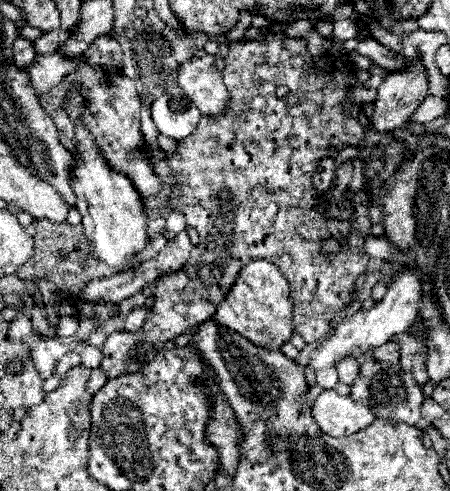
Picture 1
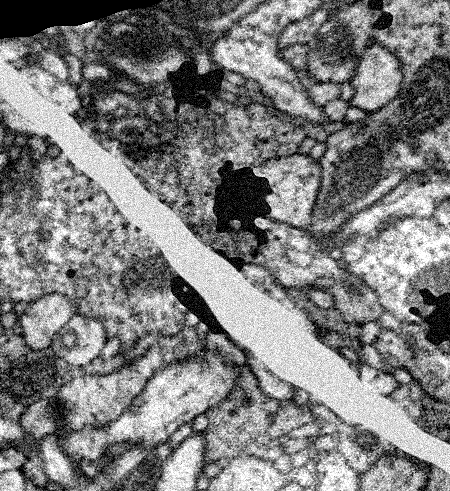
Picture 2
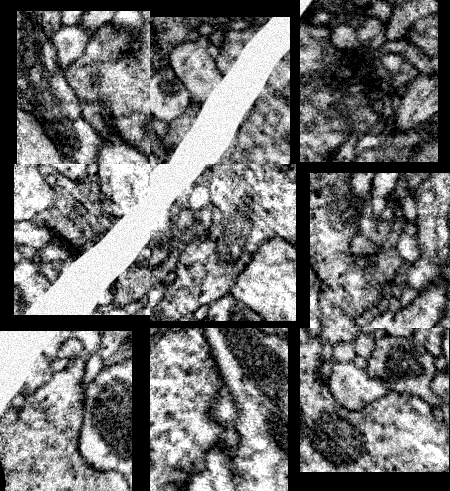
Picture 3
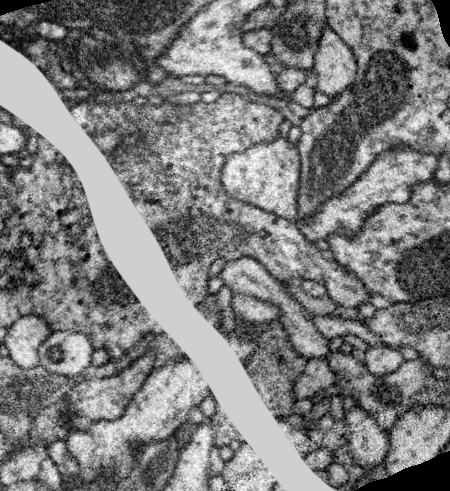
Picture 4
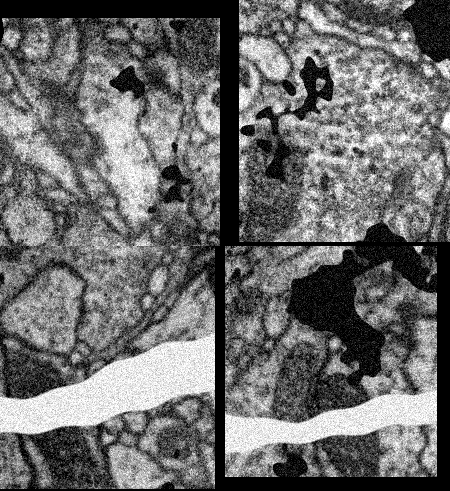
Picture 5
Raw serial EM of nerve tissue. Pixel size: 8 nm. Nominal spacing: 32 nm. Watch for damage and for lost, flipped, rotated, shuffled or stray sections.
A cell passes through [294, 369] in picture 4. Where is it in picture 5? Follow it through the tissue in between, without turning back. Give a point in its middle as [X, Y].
[91, 238]

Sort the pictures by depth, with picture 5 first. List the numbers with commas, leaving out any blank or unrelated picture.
5, 4, 2, 1, 3

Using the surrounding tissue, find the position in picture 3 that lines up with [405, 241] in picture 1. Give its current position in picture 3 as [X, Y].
[439, 245]

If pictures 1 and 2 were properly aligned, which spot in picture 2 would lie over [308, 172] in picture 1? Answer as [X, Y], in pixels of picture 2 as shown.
[138, 168]

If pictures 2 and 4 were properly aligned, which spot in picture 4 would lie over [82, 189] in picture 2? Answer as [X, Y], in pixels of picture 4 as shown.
[57, 200]

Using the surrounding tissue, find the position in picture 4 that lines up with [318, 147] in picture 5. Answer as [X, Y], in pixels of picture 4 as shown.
[86, 252]

